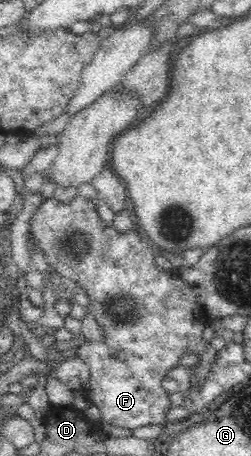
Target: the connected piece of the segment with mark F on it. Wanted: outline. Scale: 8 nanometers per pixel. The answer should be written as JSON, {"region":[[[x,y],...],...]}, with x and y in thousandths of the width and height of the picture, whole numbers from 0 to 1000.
{"region":[[[319,425],[279,443],[239,443],[211,432],[175,439],[139,458],[116,489],[116,522],[175,553],[191,583],[263,621],[307,623],[335,643],[343,638],[359,658],[347,686],[410,726],[402,746],[319,743],[291,752],[283,768],[283,779],[319,785],[359,809],[363,827],[335,855],[398,897],[406,928],[526,943],[598,928],[661,932],[661,906],[689,890],[669,871],[677,864],[649,860],[641,838],[661,831],[669,814],[713,800],[713,783],[733,772],[789,774],[797,800],[757,822],[753,857],[757,851],[797,855],[865,781],[837,750],[805,741],[805,726],[841,700],[781,658],[765,634],[705,594],[641,596],[618,586],[618,564],[550,500],[474,511],[446,493],[426,498],[398,482],[382,445]]]}

